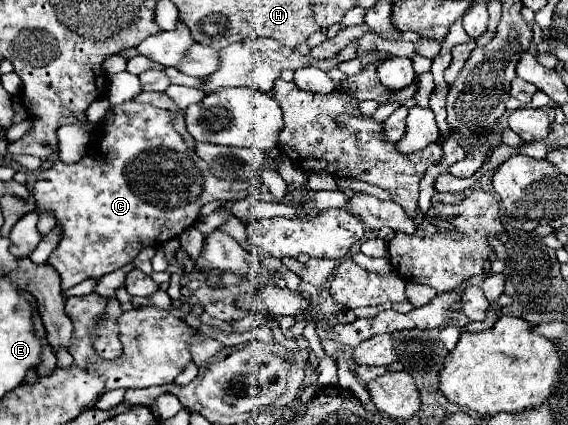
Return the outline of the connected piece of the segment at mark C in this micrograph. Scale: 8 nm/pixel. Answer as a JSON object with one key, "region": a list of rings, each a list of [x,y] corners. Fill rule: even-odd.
{"region":[[[125,101],[107,111],[101,133],[89,151],[77,163],[63,163],[57,159],[47,171],[41,171],[35,183],[35,211],[53,213],[61,227],[61,239],[47,263],[59,273],[61,287],[71,289],[87,277],[103,277],[123,265],[131,263],[143,249],[157,247],[175,235],[183,233],[199,219],[203,205],[211,201],[235,201],[249,195],[251,183],[247,181],[223,181],[211,173],[207,163],[185,145],[181,135],[173,127],[169,111],[139,103]]]}

